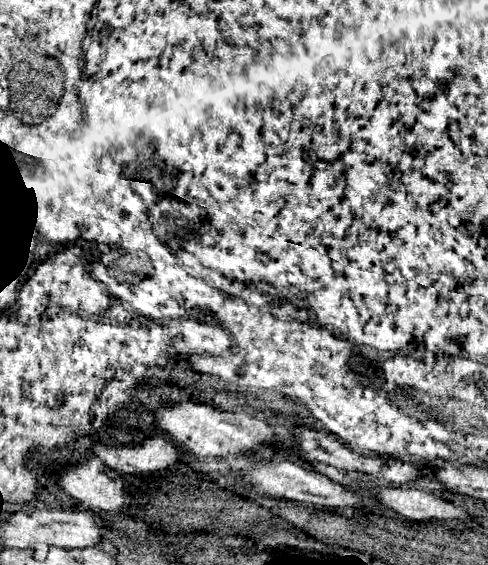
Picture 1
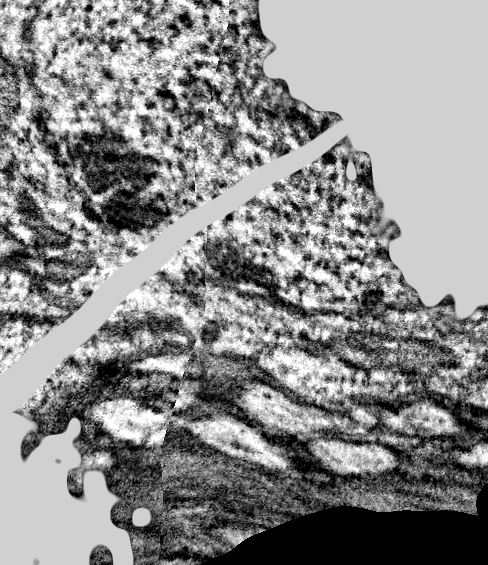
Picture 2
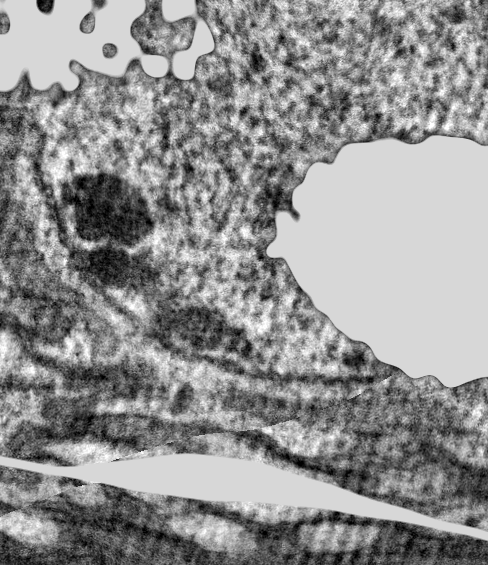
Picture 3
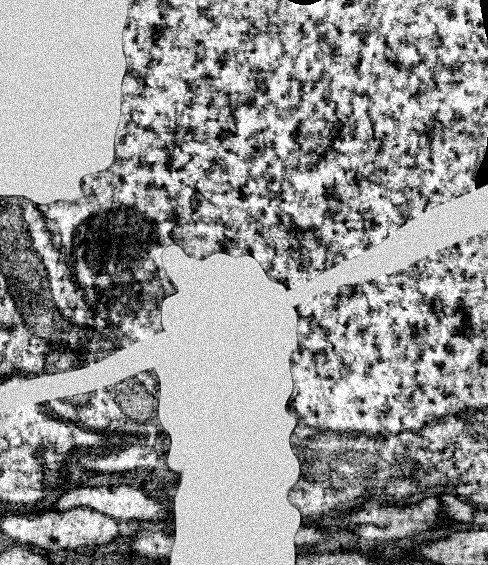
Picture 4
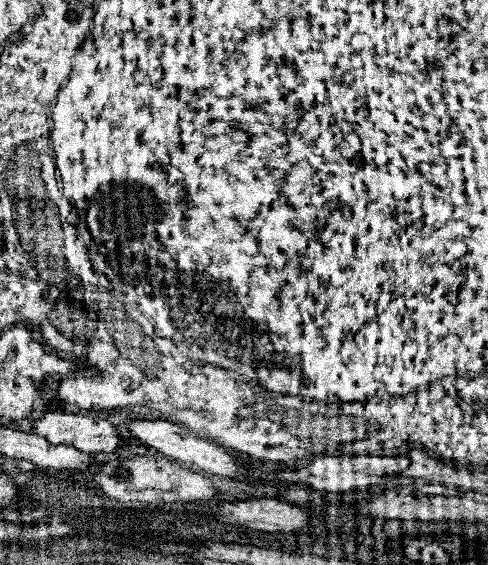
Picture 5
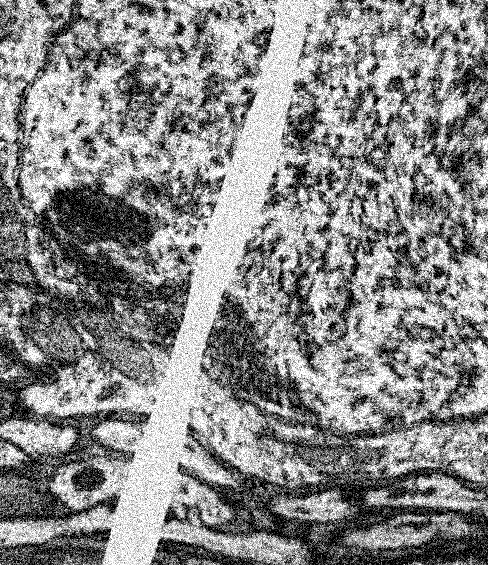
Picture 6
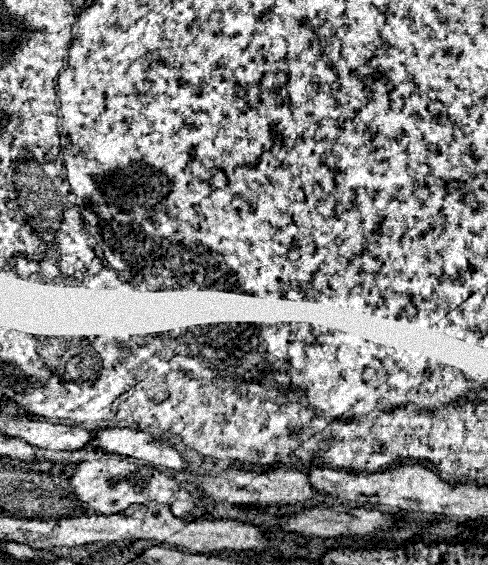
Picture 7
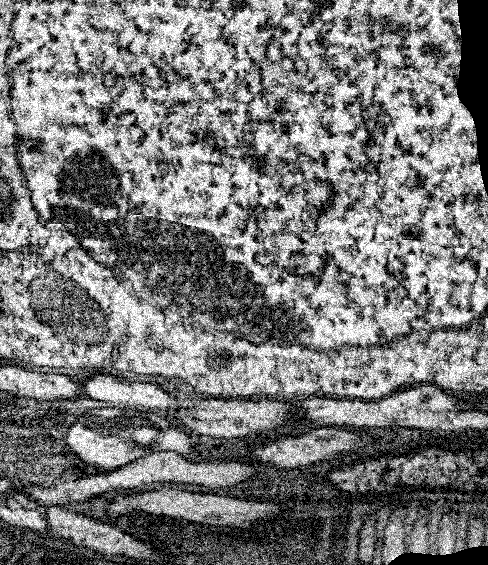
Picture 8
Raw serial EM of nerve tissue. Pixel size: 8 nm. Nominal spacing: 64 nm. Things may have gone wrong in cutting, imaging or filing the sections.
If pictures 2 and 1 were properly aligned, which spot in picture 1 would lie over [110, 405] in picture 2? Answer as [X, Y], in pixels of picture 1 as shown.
[153, 392]

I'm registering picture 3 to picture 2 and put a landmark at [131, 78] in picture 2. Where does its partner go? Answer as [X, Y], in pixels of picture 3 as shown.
[134, 126]

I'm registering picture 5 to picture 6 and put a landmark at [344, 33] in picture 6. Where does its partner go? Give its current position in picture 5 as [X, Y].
[322, 4]

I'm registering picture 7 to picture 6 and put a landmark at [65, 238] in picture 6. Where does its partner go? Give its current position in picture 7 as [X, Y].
[103, 211]

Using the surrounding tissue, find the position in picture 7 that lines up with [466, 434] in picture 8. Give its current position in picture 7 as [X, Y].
[459, 518]

